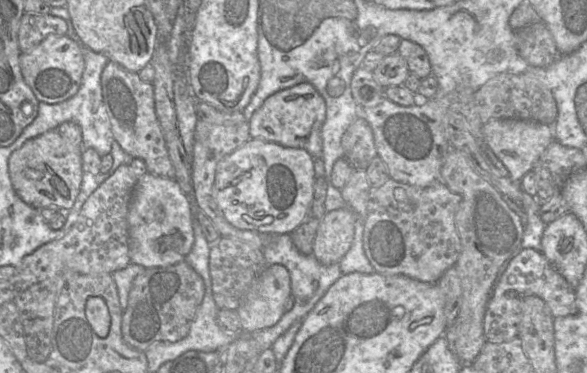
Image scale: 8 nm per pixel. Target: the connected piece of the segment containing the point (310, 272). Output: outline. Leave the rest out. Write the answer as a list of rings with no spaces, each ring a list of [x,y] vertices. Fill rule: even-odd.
[[[288,234],[271,235],[268,243],[261,250],[267,265],[281,264],[288,269],[291,278],[292,295],[294,297],[293,307],[286,311],[274,326],[253,333],[254,338],[263,346],[263,349],[272,349],[272,345],[277,338],[295,322],[303,320],[315,304],[324,296],[330,286],[343,274],[338,263],[324,265],[313,254],[301,253],[295,247]]]

